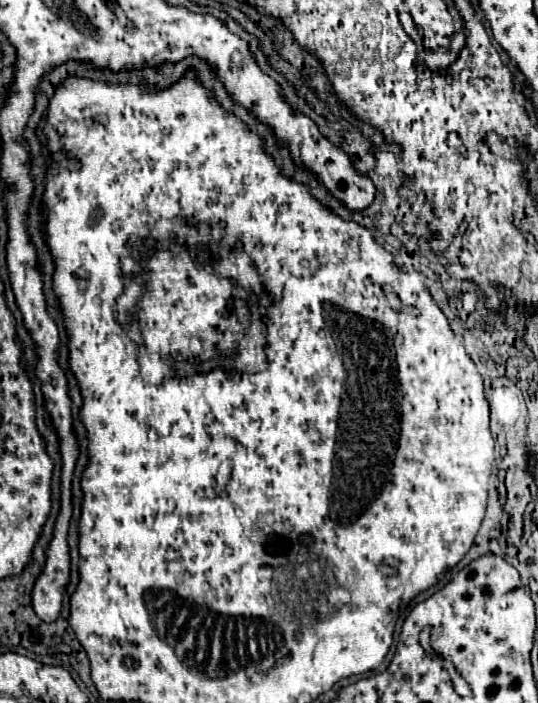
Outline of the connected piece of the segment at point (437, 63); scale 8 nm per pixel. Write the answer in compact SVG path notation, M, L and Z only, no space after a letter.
M449 6L448 10L454 18L453 24L456 27L455 33L452 35L451 45L448 48L439 48L436 51L426 51L419 49L415 60L415 65L423 65L431 71L447 71L449 66L453 64L459 53L465 46L464 20L456 8Z

